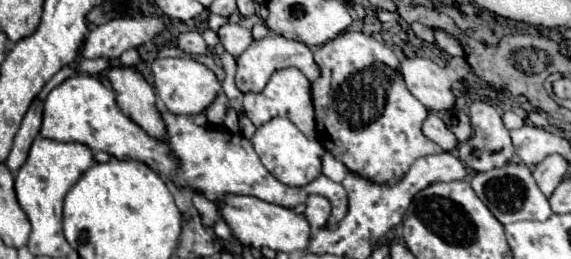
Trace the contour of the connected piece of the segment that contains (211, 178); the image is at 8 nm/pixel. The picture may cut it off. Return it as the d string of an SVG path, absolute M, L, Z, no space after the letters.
M78 74L56 86L44 102L44 124L40 134L58 142L80 142L92 152L106 152L118 160L138 160L150 166L156 174L166 176L176 188L190 188L204 194L208 200L218 202L226 194L256 196L270 204L294 208L306 202L310 194L318 194L330 200L336 214L336 224L348 212L348 196L342 184L332 182L326 176L318 176L306 186L294 188L276 180L260 162L252 142L226 128L202 128L188 116L176 116L168 110L160 112L166 124L166 140L148 136L136 122L132 122L116 104L114 90L101 79L88 74Z

